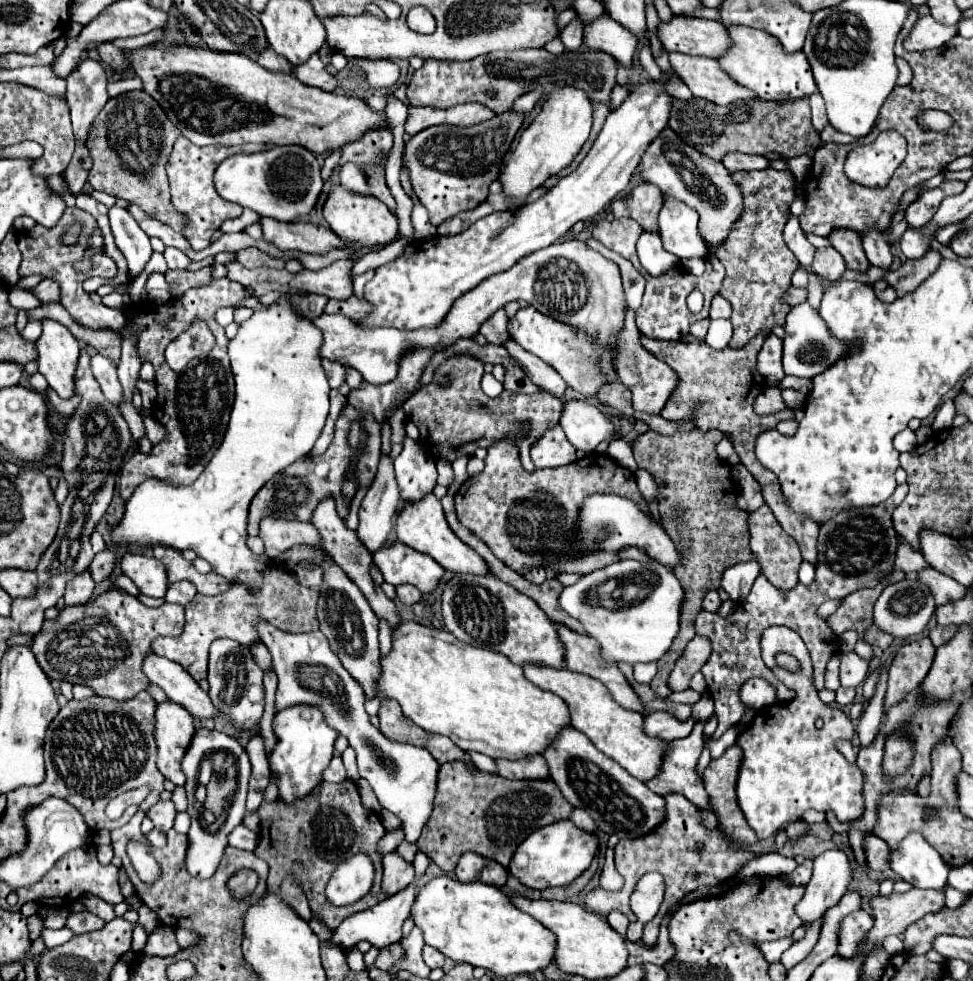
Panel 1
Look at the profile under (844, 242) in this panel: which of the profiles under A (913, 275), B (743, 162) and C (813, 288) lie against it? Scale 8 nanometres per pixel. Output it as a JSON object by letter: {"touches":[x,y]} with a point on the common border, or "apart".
{"A":{"touches":[858,271]},"B":"apart","C":"apart"}

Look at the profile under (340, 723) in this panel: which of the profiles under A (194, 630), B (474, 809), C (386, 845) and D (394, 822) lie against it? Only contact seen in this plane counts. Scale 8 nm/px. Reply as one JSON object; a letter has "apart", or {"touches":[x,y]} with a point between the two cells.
{"A":{"touches":[280,629]},"B":{"touches":[432,805]},"C":{"touches":[403,833]},"D":{"touches":[395,815]}}

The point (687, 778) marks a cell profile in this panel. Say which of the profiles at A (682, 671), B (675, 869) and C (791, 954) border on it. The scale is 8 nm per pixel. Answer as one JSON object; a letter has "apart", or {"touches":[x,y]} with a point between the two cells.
{"A":"apart","B":{"touches":[686,798]},"C":"apart"}

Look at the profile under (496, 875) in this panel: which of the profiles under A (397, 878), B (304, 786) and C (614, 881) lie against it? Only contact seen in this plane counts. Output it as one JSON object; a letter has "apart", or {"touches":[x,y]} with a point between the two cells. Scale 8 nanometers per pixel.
{"A":"apart","B":"apart","C":"apart"}

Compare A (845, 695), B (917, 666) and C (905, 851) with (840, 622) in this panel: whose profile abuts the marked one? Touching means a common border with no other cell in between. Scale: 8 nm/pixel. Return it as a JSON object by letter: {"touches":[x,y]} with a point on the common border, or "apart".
{"A":"apart","B":"apart","C":"apart"}

